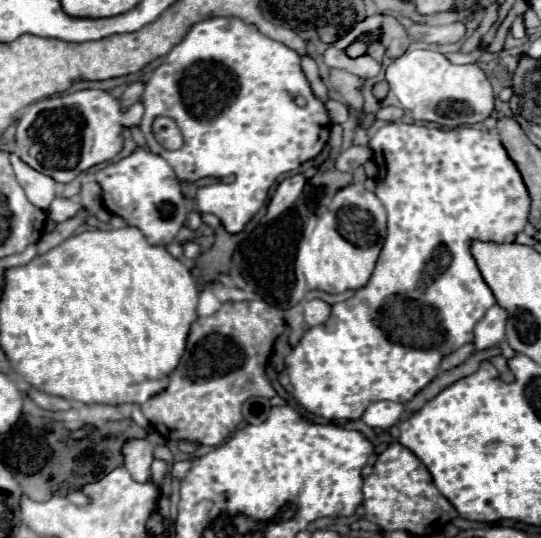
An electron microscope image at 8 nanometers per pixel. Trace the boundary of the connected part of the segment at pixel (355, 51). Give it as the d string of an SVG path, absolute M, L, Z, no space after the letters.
M355 40L355 42L351 42L351 44L345 48L345 54L347 54L349 58L359 58L359 56L365 56L365 54L367 54L367 46L369 46L369 42Z

